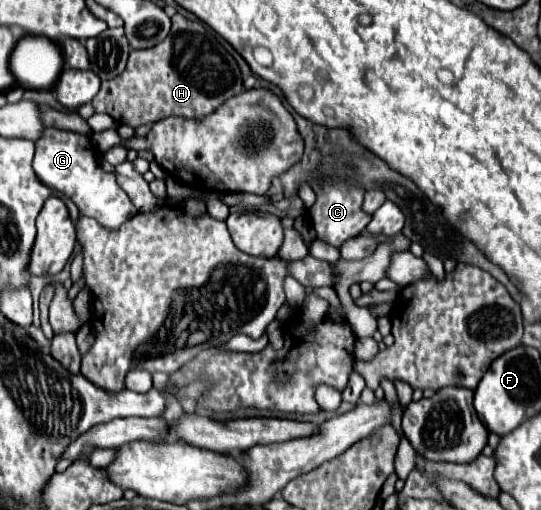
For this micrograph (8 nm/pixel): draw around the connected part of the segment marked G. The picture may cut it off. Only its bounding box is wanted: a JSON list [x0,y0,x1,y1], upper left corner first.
[33,127,137,229]

